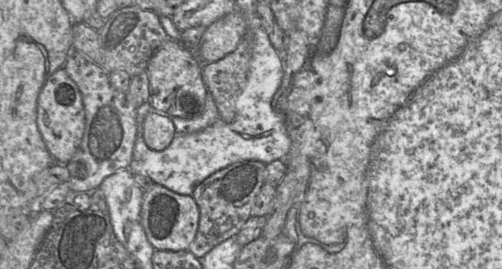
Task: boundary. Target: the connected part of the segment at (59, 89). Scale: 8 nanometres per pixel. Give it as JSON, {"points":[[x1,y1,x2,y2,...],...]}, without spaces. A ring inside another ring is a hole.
{"points":[[64,68,56,70,44,83,37,100,37,126,56,163,68,164,78,150,85,131,85,110,77,84]]}

